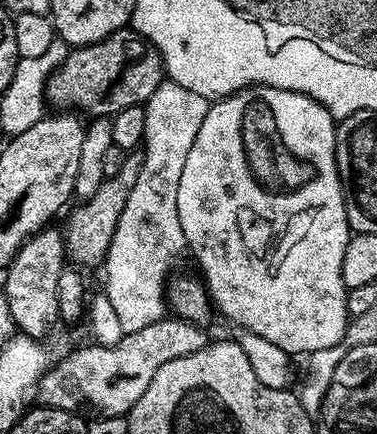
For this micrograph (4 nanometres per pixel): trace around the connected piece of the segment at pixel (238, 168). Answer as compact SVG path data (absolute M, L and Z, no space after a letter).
M265 86L242 88L230 96L215 99L204 123L200 125L200 134L196 134L196 142L192 142L192 150L188 150L188 159L185 160L184 170L180 173L180 190L176 190L176 210L180 214L180 226L184 230L189 255L194 255L202 267L200 276L210 293L213 307L217 311L219 308L234 326L252 331L291 354L309 354L341 344L346 326L352 319L346 305L348 289L344 286L344 278L340 274L344 250L350 241L352 229L348 222L346 199L336 166L336 118L320 101L305 96L303 92Z

